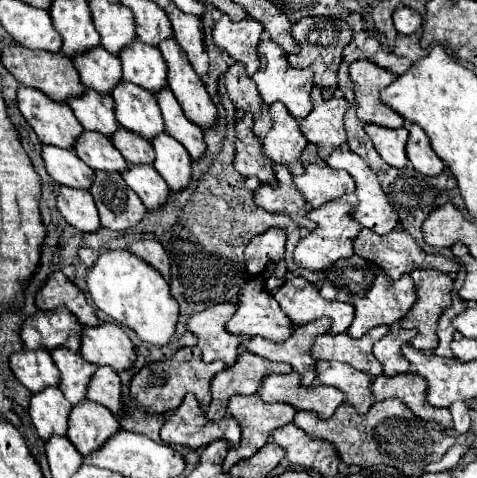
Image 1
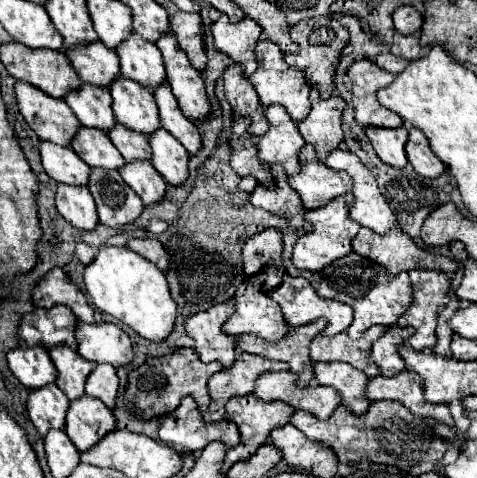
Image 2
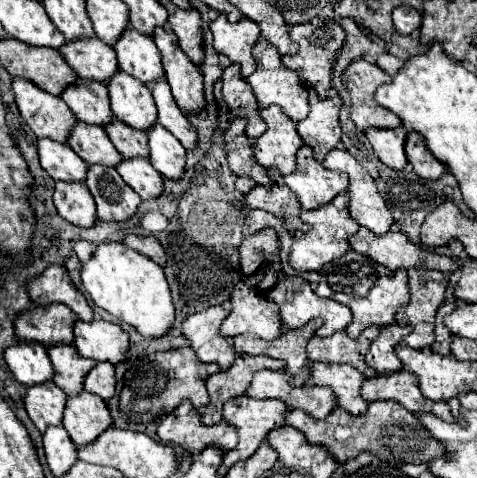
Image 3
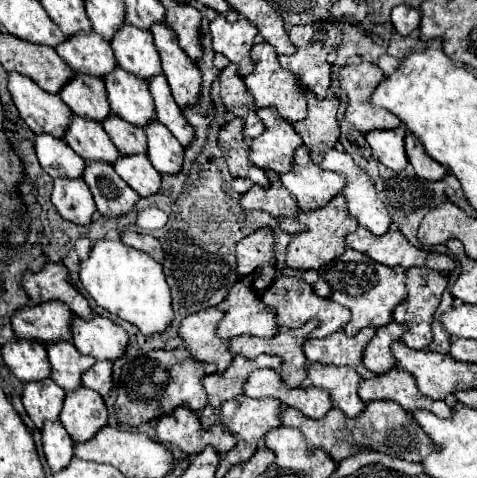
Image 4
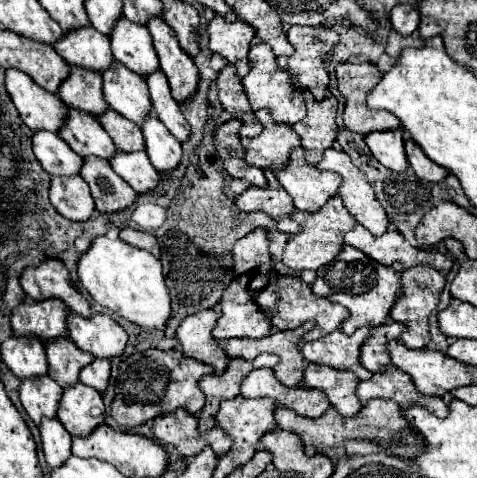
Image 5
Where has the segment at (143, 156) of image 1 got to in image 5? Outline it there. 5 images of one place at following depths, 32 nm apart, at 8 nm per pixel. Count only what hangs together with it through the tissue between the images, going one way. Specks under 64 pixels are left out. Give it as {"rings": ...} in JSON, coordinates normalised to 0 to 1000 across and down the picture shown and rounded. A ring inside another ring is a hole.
{"rings":[[[226,230],[222,243],[210,247],[214,268],[231,280],[243,310],[256,318],[289,318],[302,314],[302,285],[298,268],[289,259],[277,259],[273,251],[260,251],[247,234]]]}

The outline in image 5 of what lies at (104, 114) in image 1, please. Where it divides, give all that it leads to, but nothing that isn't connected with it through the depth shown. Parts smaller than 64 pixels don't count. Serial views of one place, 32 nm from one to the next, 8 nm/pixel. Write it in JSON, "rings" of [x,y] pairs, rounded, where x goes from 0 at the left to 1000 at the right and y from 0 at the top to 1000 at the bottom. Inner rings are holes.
{"rings":[[[147,142],[147,159],[122,188],[122,201],[134,218],[164,234],[184,234],[205,247],[226,230],[214,192],[214,159],[197,151],[176,151],[172,142]]]}

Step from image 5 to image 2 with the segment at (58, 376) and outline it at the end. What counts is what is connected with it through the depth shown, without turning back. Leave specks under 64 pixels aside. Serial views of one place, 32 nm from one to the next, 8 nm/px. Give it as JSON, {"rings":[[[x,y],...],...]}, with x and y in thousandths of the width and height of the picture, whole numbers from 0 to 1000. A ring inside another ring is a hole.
{"rings":[[[117,724],[101,736],[105,736],[113,766],[122,770],[117,808],[126,808],[126,816],[143,828],[143,837],[172,833],[180,795],[184,795],[193,770],[201,770],[205,762],[176,753],[168,741],[159,741],[143,724]]]}

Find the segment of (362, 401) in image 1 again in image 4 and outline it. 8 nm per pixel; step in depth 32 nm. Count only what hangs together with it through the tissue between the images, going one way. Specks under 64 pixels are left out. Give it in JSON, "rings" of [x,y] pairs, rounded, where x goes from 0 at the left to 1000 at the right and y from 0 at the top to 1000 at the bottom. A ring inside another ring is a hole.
{"rings":[[[658,757],[646,766],[646,803],[692,816],[704,854],[730,870],[751,870],[767,845],[751,828],[759,787],[734,766],[688,766]]]}

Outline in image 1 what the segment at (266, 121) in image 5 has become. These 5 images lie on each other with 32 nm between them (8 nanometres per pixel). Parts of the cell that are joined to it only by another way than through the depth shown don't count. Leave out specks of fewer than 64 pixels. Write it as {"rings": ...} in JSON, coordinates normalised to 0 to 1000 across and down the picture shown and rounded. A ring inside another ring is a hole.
{"rings":[[[574,213],[566,222],[566,238],[574,268],[549,289],[553,322],[579,343],[600,343],[604,356],[625,368],[637,360],[629,326],[646,293],[633,280],[625,251],[612,251],[604,226],[591,213]]]}

